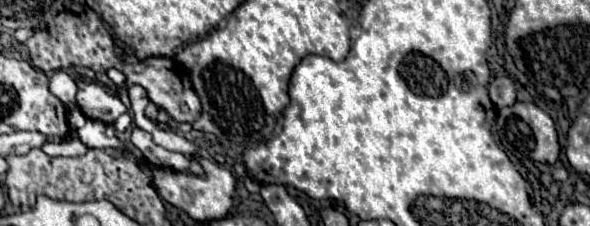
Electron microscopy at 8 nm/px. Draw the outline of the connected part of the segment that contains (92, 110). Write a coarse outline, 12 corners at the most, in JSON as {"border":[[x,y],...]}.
{"border":[[78,81],[76,101],[88,119],[114,123],[126,107],[96,83]]}

